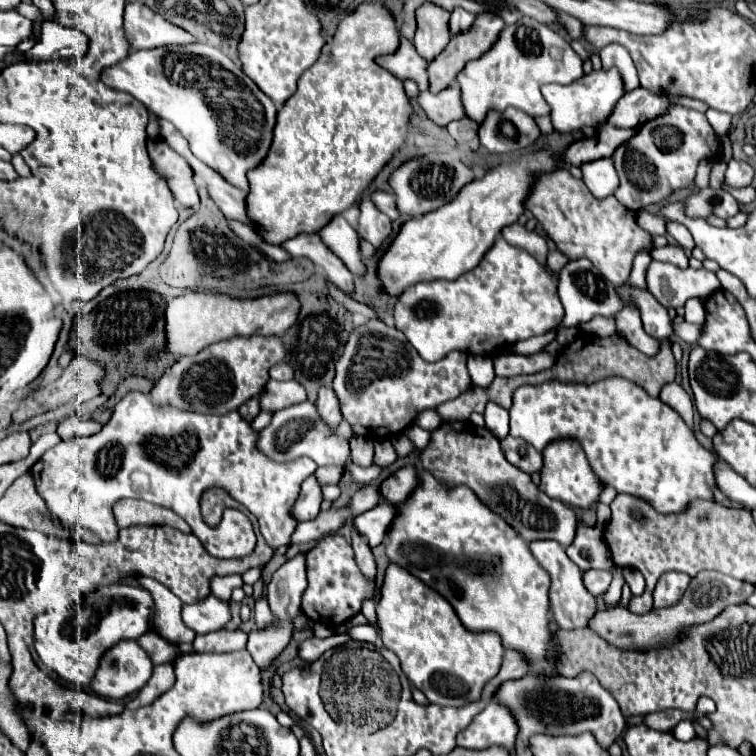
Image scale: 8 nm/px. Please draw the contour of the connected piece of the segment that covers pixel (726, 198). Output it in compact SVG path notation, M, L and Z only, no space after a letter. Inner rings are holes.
M705 187L705 189L691 193L683 201L683 207L685 207L685 215L689 215L691 219L693 217L707 219L709 215L729 219L729 217L737 215L737 211L739 211L735 197L731 197L723 189L713 189L713 187Z

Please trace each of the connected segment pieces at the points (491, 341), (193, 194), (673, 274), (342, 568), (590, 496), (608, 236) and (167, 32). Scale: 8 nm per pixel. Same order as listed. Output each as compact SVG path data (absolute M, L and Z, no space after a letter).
M501 235L481 263L457 281L417 283L395 303L395 327L427 363L441 361L451 351L493 355L517 341L549 333L561 319L557 279L533 255L509 245Z
M161 137L147 139L147 151L151 157L153 169L169 183L173 197L183 207L195 207L199 203L199 195L193 183L193 173L185 163L185 159L177 155L173 149L169 149Z
M651 261L647 269L647 289L663 307L683 307L687 299L705 299L719 287L719 279L707 269L679 269L661 261Z
M325 535L307 553L307 589L303 591L303 613L329 629L335 629L359 613L361 601L373 593L375 585L367 581L353 559L351 545L341 535Z
M563 439L563 441L549 443L549 447L545 447L545 451L543 451L543 457L545 457L545 465L541 469L539 489L545 495L549 495L551 499L559 499L565 505L583 507L583 509L597 503L597 497L599 497L603 485L599 483L597 475L589 467L587 457L585 457L585 453L583 453L583 449L579 447L577 441Z
M567 169L541 173L525 199L525 209L533 213L547 237L565 257L589 259L615 287L627 283L635 253L651 243L651 235L637 225L635 211L617 203L613 195L605 199L593 197L587 185L575 179Z
M127 3L125 7L125 37L129 49L155 49L163 45L191 45L197 39L165 21L159 13L151 11L143 3Z

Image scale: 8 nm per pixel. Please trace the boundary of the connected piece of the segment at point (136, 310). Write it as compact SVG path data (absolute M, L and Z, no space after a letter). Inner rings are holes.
M129 291L117 293L107 301L99 303L91 313L79 315L75 319L75 329L71 333L69 347L75 355L83 355L101 363L105 367L105 379L101 381L101 393L111 397L117 383L131 377L155 377L155 381L165 373L169 365L175 363L165 349L165 303L159 295L151 291Z

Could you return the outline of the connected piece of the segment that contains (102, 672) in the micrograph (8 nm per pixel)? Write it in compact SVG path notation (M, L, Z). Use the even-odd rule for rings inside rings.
M121 641L101 655L91 689L107 699L123 699L139 691L151 677L153 663L135 641Z

